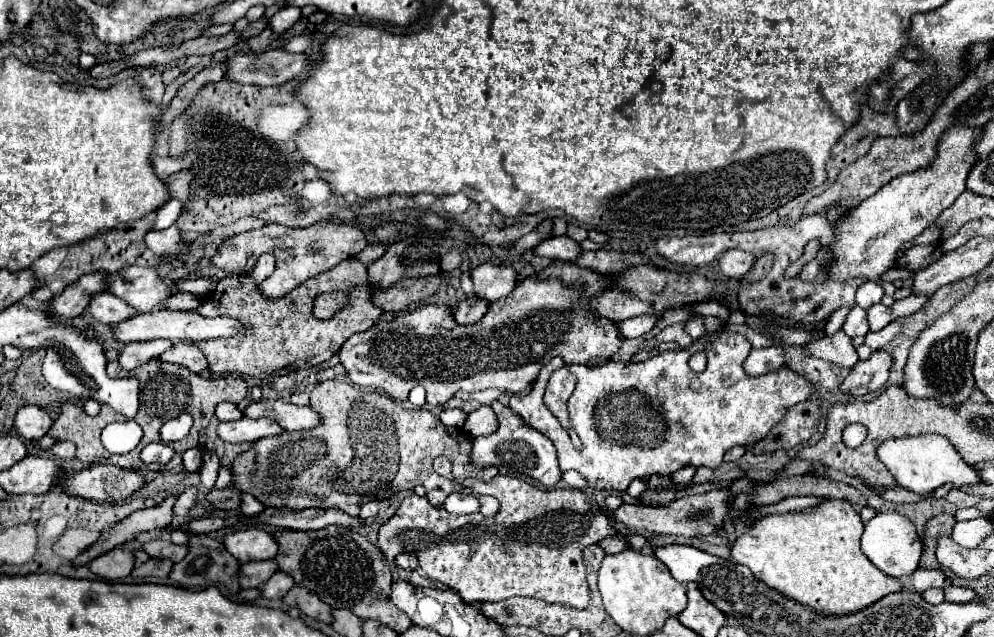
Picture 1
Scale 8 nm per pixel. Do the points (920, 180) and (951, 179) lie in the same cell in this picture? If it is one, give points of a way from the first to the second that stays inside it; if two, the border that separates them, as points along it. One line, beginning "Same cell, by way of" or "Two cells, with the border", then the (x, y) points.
Same cell, by way of (936, 180)

